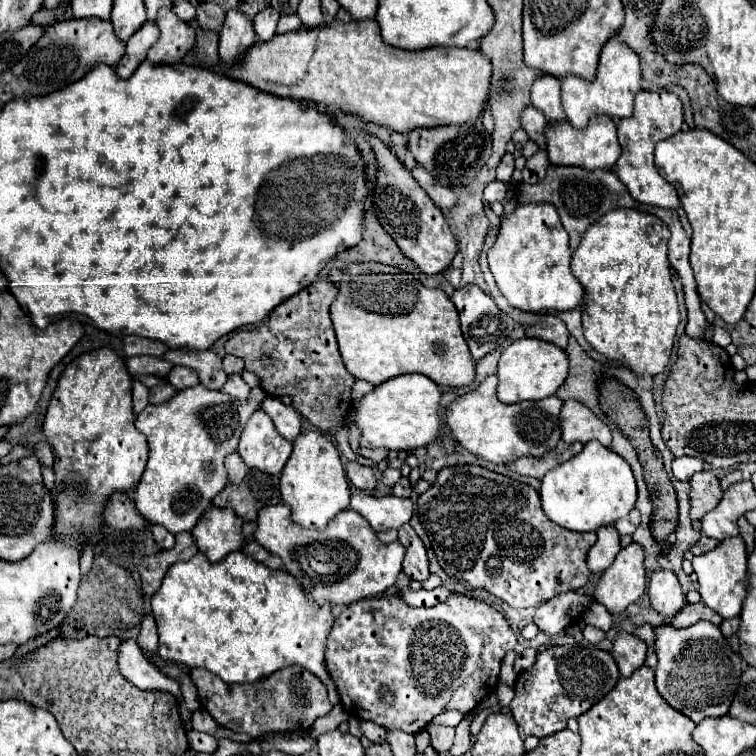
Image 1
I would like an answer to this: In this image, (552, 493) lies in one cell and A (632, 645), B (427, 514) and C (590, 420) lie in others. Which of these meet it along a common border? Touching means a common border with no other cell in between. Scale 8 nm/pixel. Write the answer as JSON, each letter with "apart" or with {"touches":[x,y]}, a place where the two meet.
{"A":"apart","B":{"touches":[557,523]},"C":{"touches":[598,442]}}

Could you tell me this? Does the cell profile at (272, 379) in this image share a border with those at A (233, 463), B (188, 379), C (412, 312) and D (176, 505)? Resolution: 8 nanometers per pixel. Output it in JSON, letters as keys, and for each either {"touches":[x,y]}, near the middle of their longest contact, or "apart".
{"A":"apart","B":"apart","C":{"touches":[336,337]},"D":{"touches":[263,389]}}

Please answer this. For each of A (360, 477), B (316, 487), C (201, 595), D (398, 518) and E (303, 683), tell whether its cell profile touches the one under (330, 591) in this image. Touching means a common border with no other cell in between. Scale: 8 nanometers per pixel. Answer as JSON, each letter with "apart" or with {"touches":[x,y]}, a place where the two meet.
{"A":"apart","B":{"touches":[308,527]},"C":{"touches":[305,591]},"D":{"touches":[364,518]},"E":"apart"}

